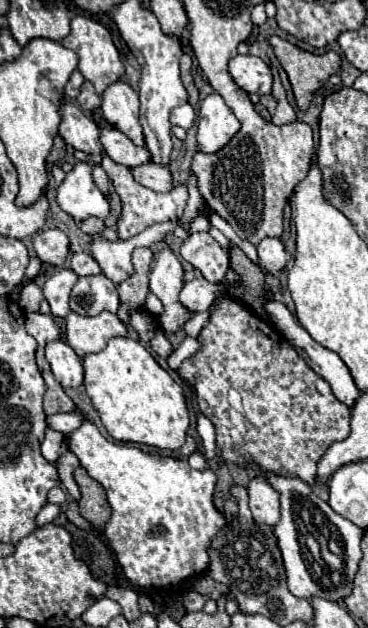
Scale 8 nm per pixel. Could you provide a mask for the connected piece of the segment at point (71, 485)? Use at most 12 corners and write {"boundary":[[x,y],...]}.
{"boundary":[[66,451],[56,467],[60,481],[68,493],[78,501],[80,491],[72,479],[72,471],[78,467],[74,453]]}

